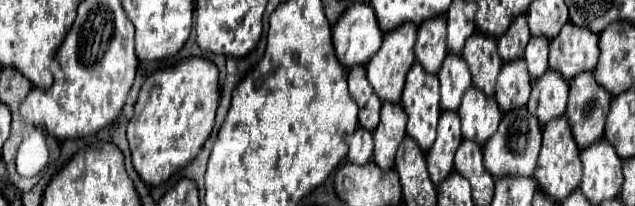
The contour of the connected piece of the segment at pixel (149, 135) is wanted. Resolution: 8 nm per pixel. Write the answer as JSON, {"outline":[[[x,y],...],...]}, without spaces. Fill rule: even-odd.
{"outline":[[[185,58],[175,66],[153,72],[145,80],[127,126],[133,166],[145,184],[159,186],[199,154],[213,130],[217,106],[219,72],[211,60]]]}

